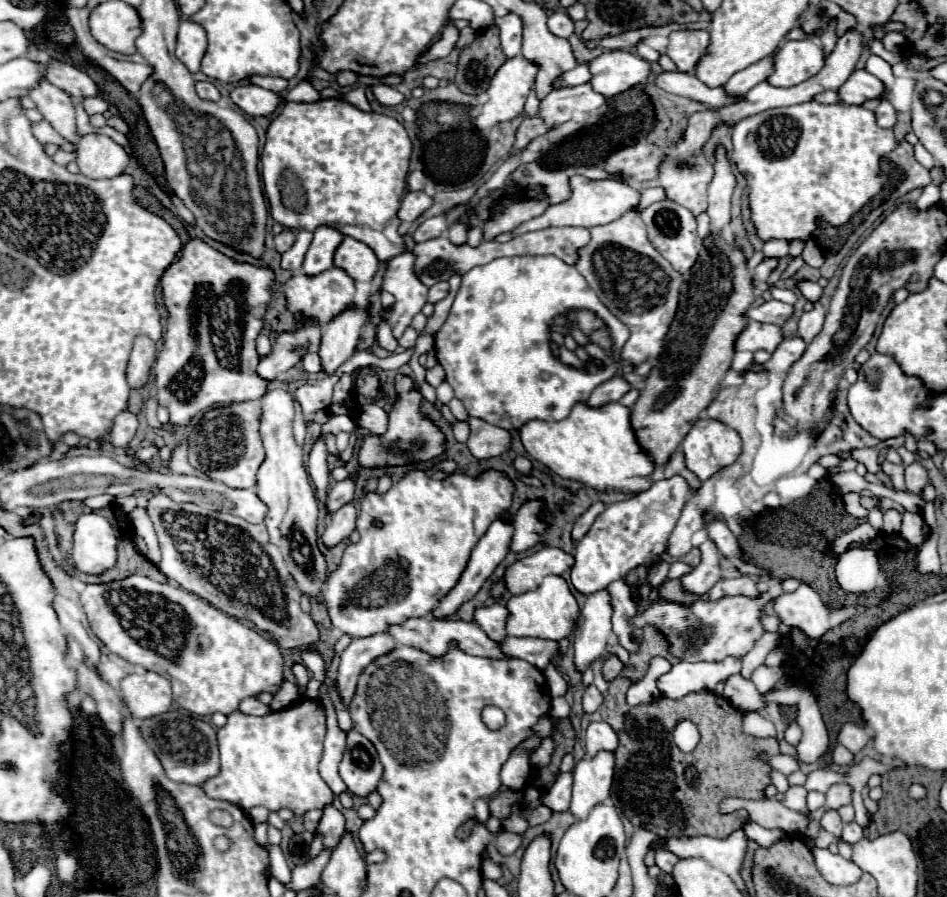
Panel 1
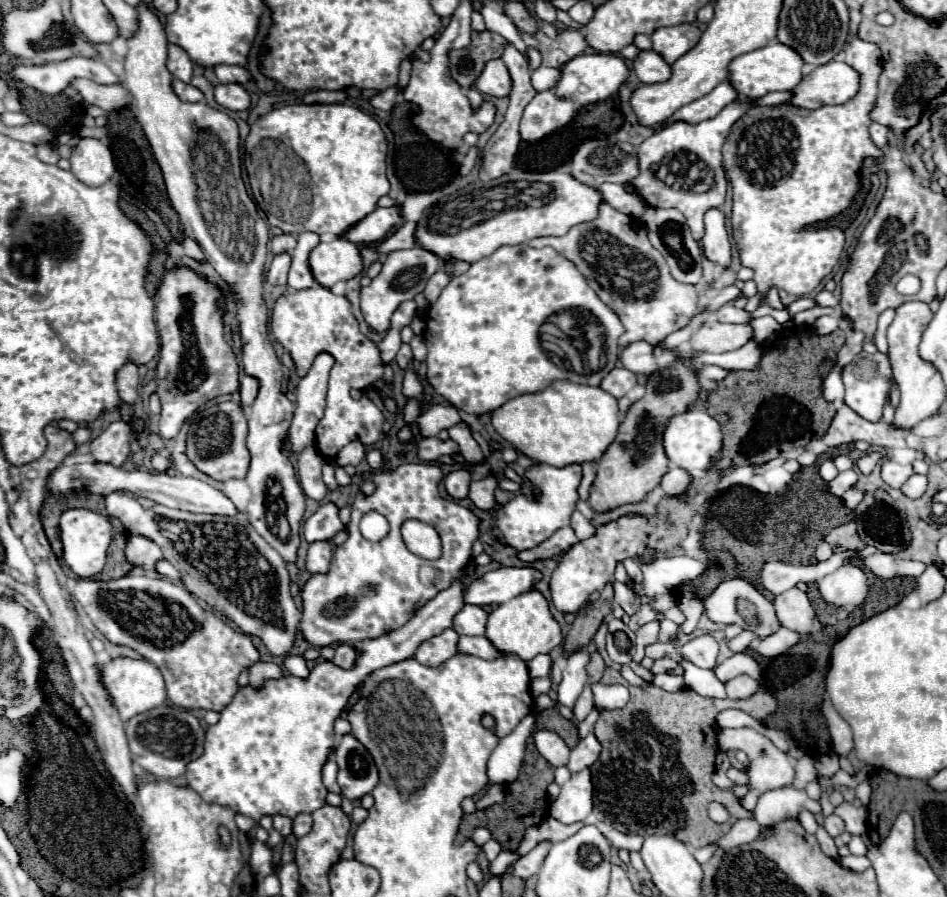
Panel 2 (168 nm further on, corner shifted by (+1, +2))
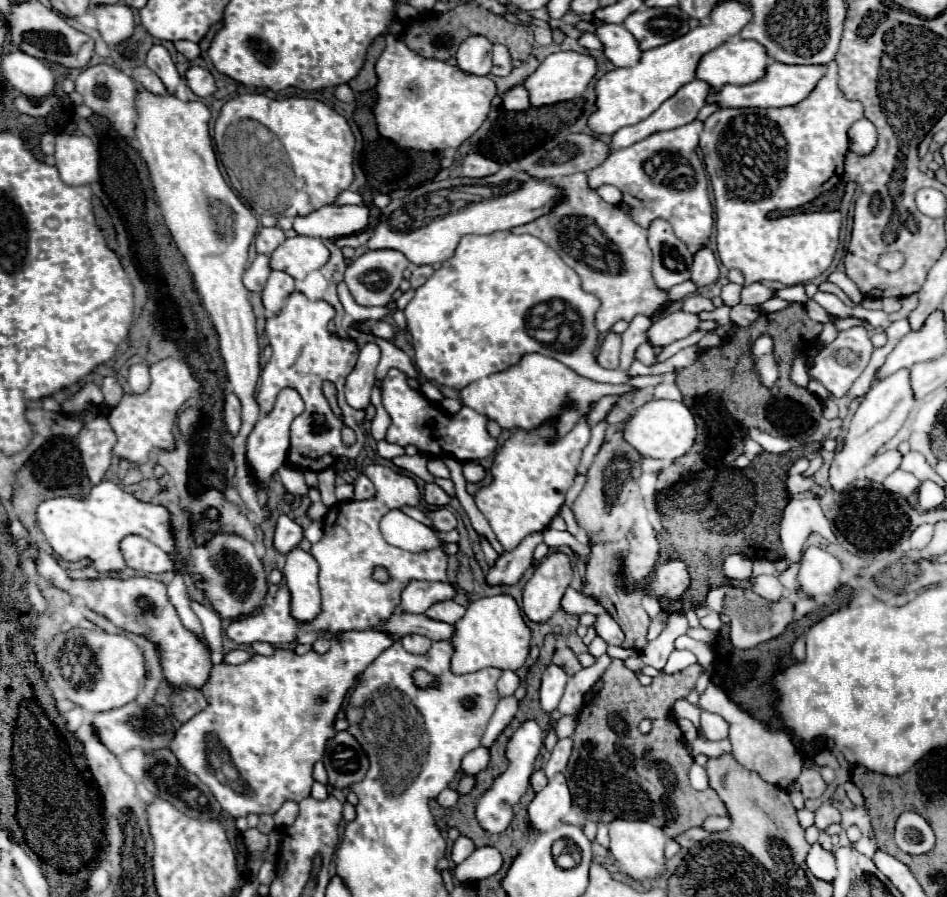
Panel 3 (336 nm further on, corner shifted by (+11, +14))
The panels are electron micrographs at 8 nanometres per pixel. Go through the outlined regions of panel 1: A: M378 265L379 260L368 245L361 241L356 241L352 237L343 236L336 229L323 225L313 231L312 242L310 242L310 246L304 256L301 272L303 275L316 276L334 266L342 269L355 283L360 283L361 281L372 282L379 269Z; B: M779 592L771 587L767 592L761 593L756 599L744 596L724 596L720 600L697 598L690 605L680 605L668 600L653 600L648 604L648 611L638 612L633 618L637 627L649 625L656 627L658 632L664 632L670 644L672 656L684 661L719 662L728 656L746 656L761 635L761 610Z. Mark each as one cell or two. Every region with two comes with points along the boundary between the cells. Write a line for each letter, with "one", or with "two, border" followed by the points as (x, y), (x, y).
A: two, border (343, 236), (333, 254), (333, 265)
B: one

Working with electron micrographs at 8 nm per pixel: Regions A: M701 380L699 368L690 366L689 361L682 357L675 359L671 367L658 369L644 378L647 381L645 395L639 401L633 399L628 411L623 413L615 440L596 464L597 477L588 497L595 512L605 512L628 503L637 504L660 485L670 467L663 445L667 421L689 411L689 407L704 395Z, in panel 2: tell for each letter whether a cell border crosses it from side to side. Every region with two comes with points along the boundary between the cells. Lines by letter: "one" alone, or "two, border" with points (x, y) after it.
A: one

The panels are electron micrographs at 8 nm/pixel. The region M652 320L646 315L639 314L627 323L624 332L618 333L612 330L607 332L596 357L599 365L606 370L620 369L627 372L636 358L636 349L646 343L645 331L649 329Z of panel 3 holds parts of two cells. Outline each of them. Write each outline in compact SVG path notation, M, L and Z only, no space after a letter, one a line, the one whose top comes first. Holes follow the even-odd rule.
M637 315L627 323L624 332L621 333L622 344L620 349L620 370L627 372L631 363L635 360L636 349L645 341L645 331L649 329L652 318L646 315Z
M610 330L599 347L599 355L596 360L606 370L618 370L620 368L620 349L622 344L621 333Z

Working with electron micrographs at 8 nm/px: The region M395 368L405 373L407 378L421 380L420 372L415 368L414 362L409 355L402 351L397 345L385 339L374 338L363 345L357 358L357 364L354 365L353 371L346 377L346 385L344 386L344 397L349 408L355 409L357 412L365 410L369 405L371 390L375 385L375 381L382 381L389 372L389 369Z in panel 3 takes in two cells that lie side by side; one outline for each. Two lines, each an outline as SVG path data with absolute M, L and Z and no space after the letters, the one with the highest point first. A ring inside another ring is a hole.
M374 338L372 340L381 350L381 358L375 371L376 381L382 381L391 368L405 373L407 378L421 380L420 372L405 351L385 339Z
M373 340L365 343L363 349L360 349L357 364L346 377L344 386L344 397L349 408L360 412L368 407L371 390L376 383L375 371L380 358L381 350Z

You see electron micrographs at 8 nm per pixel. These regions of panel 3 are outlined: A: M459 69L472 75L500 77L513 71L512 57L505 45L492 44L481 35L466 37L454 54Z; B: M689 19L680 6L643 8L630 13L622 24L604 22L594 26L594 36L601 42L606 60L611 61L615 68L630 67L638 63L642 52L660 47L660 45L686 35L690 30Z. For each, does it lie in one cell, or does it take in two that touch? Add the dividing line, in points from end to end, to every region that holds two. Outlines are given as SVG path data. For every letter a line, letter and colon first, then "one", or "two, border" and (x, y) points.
A: two, border (493, 44), (491, 47), (491, 73)
B: two, border (621, 24), (636, 41), (637, 47), (641, 52)

